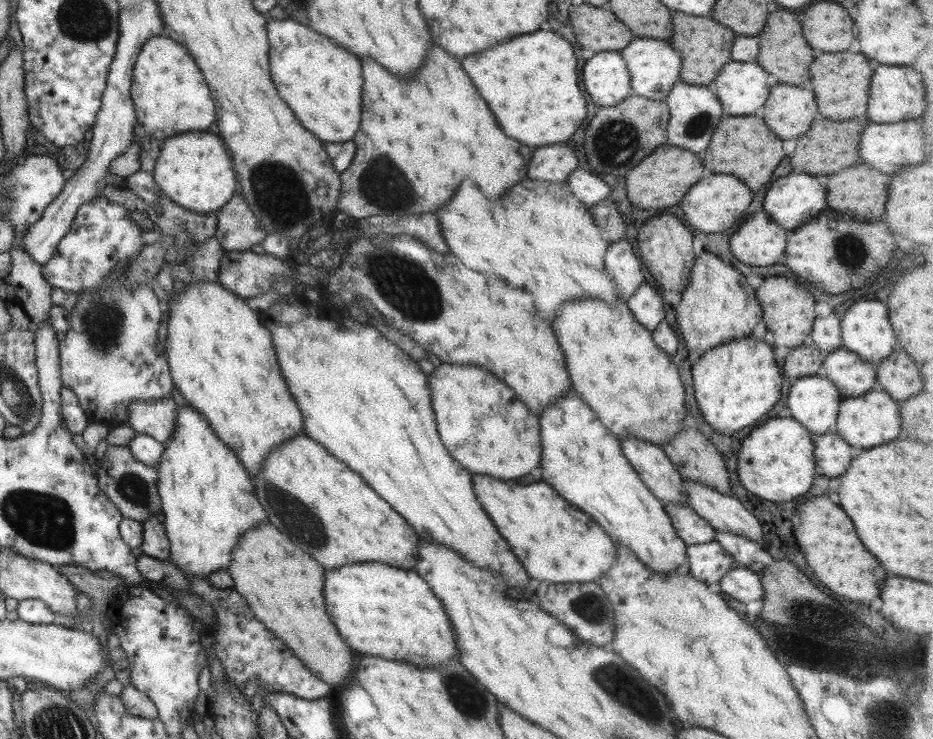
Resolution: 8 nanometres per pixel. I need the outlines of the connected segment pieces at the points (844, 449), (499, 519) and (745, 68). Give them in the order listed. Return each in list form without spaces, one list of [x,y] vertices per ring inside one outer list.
[[[835,431],[817,435],[817,442],[813,446],[813,460],[823,476],[835,478],[847,470],[851,462],[851,447]]]
[[[475,474],[473,492],[497,532],[523,564],[527,576],[533,580],[551,584],[596,582],[617,558],[615,543],[597,523],[575,506],[561,500],[557,492],[543,482],[517,486],[511,480],[505,482]]]
[[[756,62],[723,64],[711,83],[725,116],[749,116],[763,106],[769,86],[765,83],[768,74]]]

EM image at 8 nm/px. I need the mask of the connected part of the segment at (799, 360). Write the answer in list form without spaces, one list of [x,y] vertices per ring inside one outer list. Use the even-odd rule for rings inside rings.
[[[808,342],[801,344],[790,349],[784,358],[783,382],[793,384],[799,376],[813,376],[821,366],[822,356],[816,347]]]

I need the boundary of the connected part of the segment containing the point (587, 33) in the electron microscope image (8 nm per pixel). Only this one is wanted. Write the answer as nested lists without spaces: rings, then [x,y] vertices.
[[[581,4],[569,10],[568,19],[571,20],[577,42],[595,52],[619,52],[631,40],[631,31],[612,12],[601,8]]]

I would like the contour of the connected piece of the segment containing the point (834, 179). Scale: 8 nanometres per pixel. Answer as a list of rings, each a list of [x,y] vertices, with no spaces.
[[[865,166],[845,168],[845,170],[841,170],[829,178],[827,204],[833,210],[851,212],[859,222],[875,222],[875,220],[879,220],[879,216],[883,212],[883,204],[887,200],[887,186],[889,186],[889,176],[885,176],[877,170],[871,170]]]

